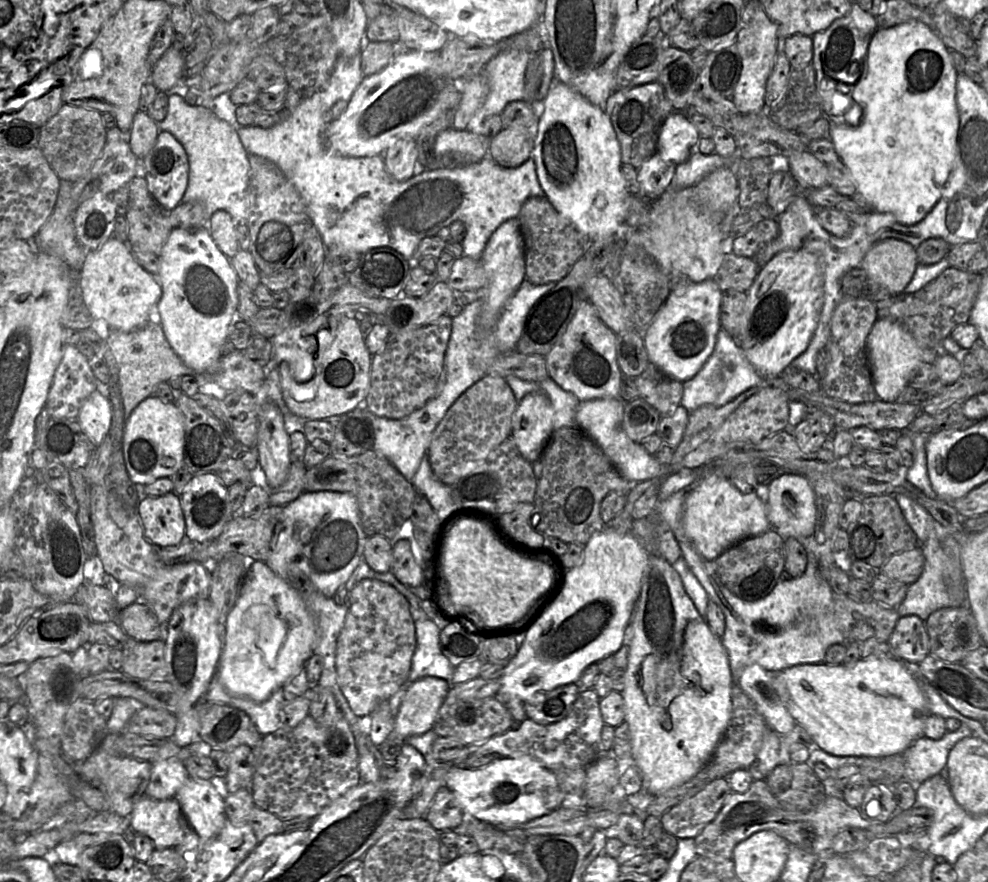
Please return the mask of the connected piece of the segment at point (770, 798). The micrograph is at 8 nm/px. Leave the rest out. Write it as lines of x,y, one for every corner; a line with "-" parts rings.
760,779
760,780
754,780
751,783
751,785
747,791
732,793
731,795
729,795
729,797
726,799
726,802
724,803
723,807
718,812
717,816
710,823
708,823
705,826
705,828
694,838
695,850
696,850
696,854
698,856
704,856
704,857
708,857
710,859
731,859
731,857
733,855
734,847
739,842
747,839
748,837
750,837
752,834
756,833
756,832
759,832
762,830
772,830
772,831
775,831
781,837
783,837
790,844
790,846
797,846
797,847
802,848
802,849
804,849
812,854
815,854
815,855
828,854
828,853
831,853
831,851
830,851
831,845
832,845
833,839
836,836
836,834
841,829
843,829
845,827
849,827
849,826
860,828
860,829
863,829
865,831
868,831
869,834
871,834
872,836
875,836
875,837
886,837
886,836
892,835
891,833
888,832
888,828
887,828
886,823
871,822
871,821
866,820
865,818
862,817
859,808
849,806
842,798
826,796
826,798
823,800
823,802
819,806
817,806
816,808
814,808
813,810
810,810
810,811
787,810
779,803
779,801
775,798
774,794
769,790
769,787
768,787
765,779

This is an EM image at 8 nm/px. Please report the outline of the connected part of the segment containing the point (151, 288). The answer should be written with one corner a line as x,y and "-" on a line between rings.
110,238
96,251
86,251
80,272
83,303
103,333
105,326
122,332
130,332
144,326
155,315
155,306
162,289
136,261
128,244

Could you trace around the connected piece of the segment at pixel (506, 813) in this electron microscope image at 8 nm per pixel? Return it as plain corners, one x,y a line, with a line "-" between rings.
529,755
504,757
479,769
451,766
446,771
445,786
455,794
465,814
499,828
539,818
561,807
563,801
555,773

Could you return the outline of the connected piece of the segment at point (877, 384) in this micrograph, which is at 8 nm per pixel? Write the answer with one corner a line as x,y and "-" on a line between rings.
880,316
874,322
866,340
867,359
877,398
888,403
896,402
909,384
912,371
922,362
933,363
937,350
920,347
913,336
897,321

